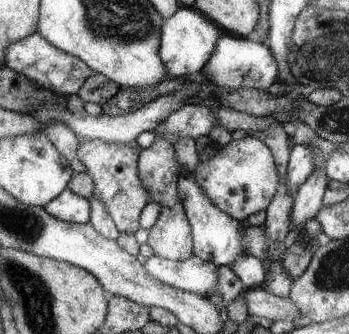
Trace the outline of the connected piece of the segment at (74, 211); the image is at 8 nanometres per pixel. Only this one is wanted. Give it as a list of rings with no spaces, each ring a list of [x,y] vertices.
[[[68,189],[44,208],[59,221],[80,224],[90,223],[91,210],[89,200],[78,196]]]

